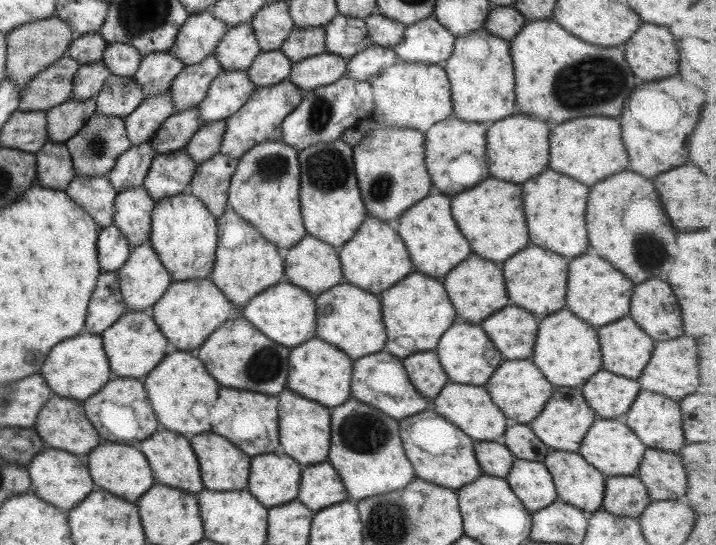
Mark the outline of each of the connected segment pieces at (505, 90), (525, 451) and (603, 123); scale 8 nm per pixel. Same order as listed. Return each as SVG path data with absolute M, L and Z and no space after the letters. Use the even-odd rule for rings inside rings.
M484 29L455 37L451 55L443 63L449 81L452 116L475 124L493 124L515 111L514 74L508 42Z
M515 424L509 426L503 434L505 438L505 446L509 452L521 460L533 460L533 462L543 462L543 458L547 456L551 450L545 444L541 444L533 432L523 426L523 424Z
M611 117L574 118L550 126L547 167L586 187L627 168L627 154L619 136L619 124Z

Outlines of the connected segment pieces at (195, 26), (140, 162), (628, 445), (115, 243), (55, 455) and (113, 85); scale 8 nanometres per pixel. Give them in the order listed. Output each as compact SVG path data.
M210 10L194 13L178 29L173 46L167 52L184 66L198 64L214 52L228 27L214 18Z
M149 141L135 146L131 145L125 152L122 152L116 158L113 168L110 168L106 174L115 192L142 186L155 155L156 152L153 151Z
M596 416L581 442L579 454L605 477L635 476L645 449L645 445L621 419L607 420Z
M115 225L98 229L96 253L99 270L113 272L121 269L129 256L130 249L125 237Z
M45 446L43 451L30 460L25 469L30 479L30 486L26 493L37 496L37 499L66 513L78 506L87 494L95 490L86 465L86 458L57 448Z
M110 74L94 99L97 113L123 118L133 112L144 98L133 77Z

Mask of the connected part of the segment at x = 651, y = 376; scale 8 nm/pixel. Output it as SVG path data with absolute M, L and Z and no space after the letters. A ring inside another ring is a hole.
M679 336L675 340L654 341L651 356L637 380L641 389L663 395L671 400L680 401L683 397L693 394L695 388L699 386L695 340L687 336Z

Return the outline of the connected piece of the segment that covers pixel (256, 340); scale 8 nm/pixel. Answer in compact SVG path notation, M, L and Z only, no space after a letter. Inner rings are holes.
M238 315L222 322L193 354L205 364L205 370L217 384L275 396L286 389L289 352L290 349L269 340L248 320Z

